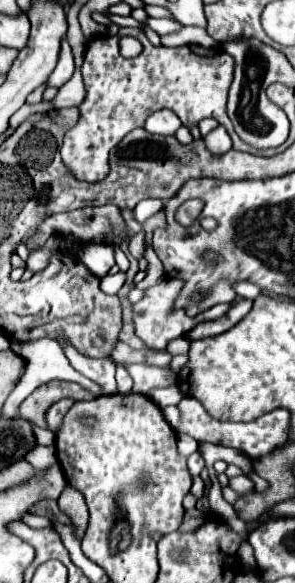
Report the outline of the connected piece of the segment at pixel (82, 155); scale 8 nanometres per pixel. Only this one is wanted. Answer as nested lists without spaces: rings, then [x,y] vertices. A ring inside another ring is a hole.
[[[120,28],[120,34],[134,36],[142,42],[144,50],[136,58],[122,58],[118,52],[118,36],[94,36],[86,42],[84,52],[84,64],[82,64],[82,76],[86,84],[86,100],[78,106],[80,120],[78,124],[64,136],[64,146],[60,148],[60,154],[64,152],[64,164],[74,172],[76,178],[86,182],[100,182],[106,178],[110,166],[108,166],[108,152],[134,128],[142,128],[146,118],[162,108],[172,110],[186,128],[196,126],[204,118],[216,118],[226,132],[230,134],[234,148],[240,152],[260,154],[260,156],[272,156],[270,150],[256,150],[248,144],[244,144],[238,134],[234,132],[234,126],[226,114],[226,94],[234,78],[234,58],[226,54],[222,48],[202,48],[202,46],[178,46],[178,48],[166,48],[166,46],[154,46],[144,36],[140,28]]]

